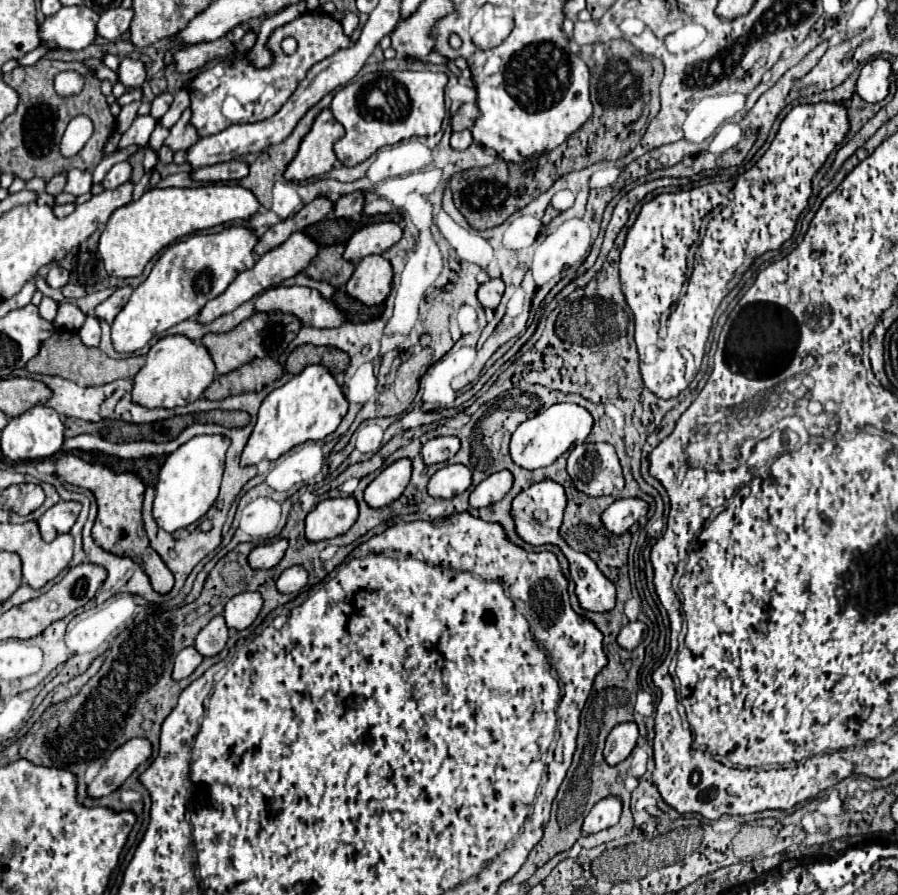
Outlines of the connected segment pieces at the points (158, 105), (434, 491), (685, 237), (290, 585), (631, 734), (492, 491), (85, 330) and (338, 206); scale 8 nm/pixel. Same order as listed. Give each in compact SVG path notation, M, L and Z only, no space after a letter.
M170 93L158 95L158 97L152 101L152 113L150 113L150 115L152 115L154 119L160 119L160 117L168 111L170 103L172 103L172 95L170 95Z
M446 465L440 471L436 471L430 477L428 483L428 493L432 497L440 497L440 499L450 499L454 495L464 493L468 487L472 485L472 473L466 465Z
M846 101L796 105L780 123L768 151L754 163L752 169L734 181L708 183L680 193L662 193L642 205L642 211L628 231L620 253L620 281L636 321L636 345L640 353L642 379L656 397L678 397L690 385L700 370L712 317L722 299L740 283L742 275L758 255L778 249L792 237L796 221L812 195L814 175L850 131L848 109L850 103Z
M300 565L288 567L276 581L280 593L298 593L308 583L308 571Z
M628 721L628 723L620 723L618 727L612 729L612 733L606 739L606 747L604 747L604 759L608 765L618 765L620 761L624 761L630 751L636 747L638 743L638 725Z
M498 471L492 473L488 479L484 479L472 493L470 493L470 505L472 507L488 507L498 503L514 485L514 477L510 471Z
M86 317L86 321L80 327L78 335L80 335L84 345L98 347L98 343L100 343L100 321L96 317Z
M350 193L350 195L344 195L340 197L336 203L334 203L334 211L332 215L334 217L352 217L352 215L358 215L364 207L364 193Z

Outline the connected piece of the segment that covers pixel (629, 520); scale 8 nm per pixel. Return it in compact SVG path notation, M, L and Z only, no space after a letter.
M628 497L628 499L618 499L614 501L604 513L602 513L602 521L606 525L608 531L620 535L624 533L628 527L632 527L640 517L644 517L648 513L648 503L644 499L636 499L636 497Z

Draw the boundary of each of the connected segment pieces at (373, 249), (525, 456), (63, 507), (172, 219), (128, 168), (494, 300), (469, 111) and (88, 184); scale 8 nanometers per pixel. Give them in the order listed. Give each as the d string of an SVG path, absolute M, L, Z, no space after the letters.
M392 221L366 225L350 237L344 251L344 259L356 263L366 255L382 255L386 249L396 245L400 237L402 237L402 229Z
M556 403L550 409L538 413L536 417L524 421L512 435L510 455L512 461L524 469L540 469L552 465L562 453L566 453L574 443L582 443L592 429L592 415L574 403Z
M60 501L54 507L50 507L40 519L40 535L44 541L54 541L58 535L68 533L80 513L82 505L78 501Z
M202 185L194 189L150 189L138 201L116 209L102 231L98 253L106 265L106 271L114 277L138 277L148 261L174 243L176 239L194 231L204 231L230 221L250 221L260 209L260 203L252 191L240 185Z
M120 161L108 171L108 175L104 177L102 183L104 183L104 189L116 189L122 183L128 183L130 177L132 177L132 163L130 161Z
M490 279L488 283L480 285L476 297L484 309L496 309L500 299L502 299L502 293L504 293L504 281L502 279Z
M464 103L454 115L452 115L452 129L454 131L464 131L474 125L474 121L480 117L480 111L474 103Z
M70 169L68 171L68 183L66 183L66 193L72 195L84 195L92 188L92 173L89 171L82 171L79 169Z

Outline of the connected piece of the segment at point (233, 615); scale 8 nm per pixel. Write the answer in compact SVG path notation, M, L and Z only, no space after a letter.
M256 591L238 593L226 603L226 611L224 611L226 625L230 629L246 629L254 623L260 609L262 609L262 597Z

